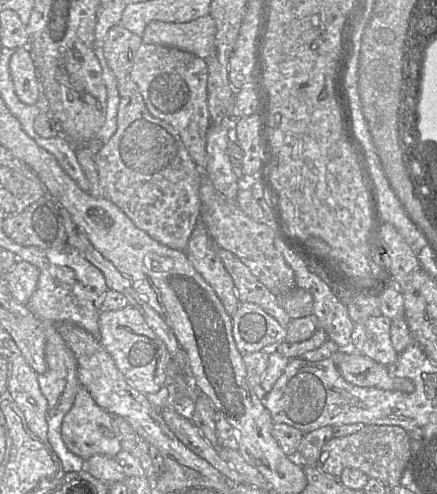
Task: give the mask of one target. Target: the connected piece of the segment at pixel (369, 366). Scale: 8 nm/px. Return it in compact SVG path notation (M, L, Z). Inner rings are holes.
M340 349L329 358L350 384L404 393L412 393L415 389L411 380L394 376L384 365L354 350Z

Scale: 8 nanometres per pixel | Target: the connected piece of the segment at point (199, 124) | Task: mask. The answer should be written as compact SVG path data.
M143 42L137 51L130 77L137 84L149 112L154 117L171 124L180 133L192 159L204 171L208 163L207 135L212 125L208 108L206 60L172 46Z

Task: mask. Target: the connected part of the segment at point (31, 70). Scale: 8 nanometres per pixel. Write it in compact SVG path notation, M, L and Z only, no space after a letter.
M21 47L15 51L10 60L10 72L15 92L21 102L36 105L44 92L37 76L30 47Z

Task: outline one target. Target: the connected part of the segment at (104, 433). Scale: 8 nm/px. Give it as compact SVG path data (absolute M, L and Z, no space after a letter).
M83 387L77 392L73 406L63 418L61 435L66 447L84 461L96 454L115 458L122 450L113 427L112 415L101 408Z

